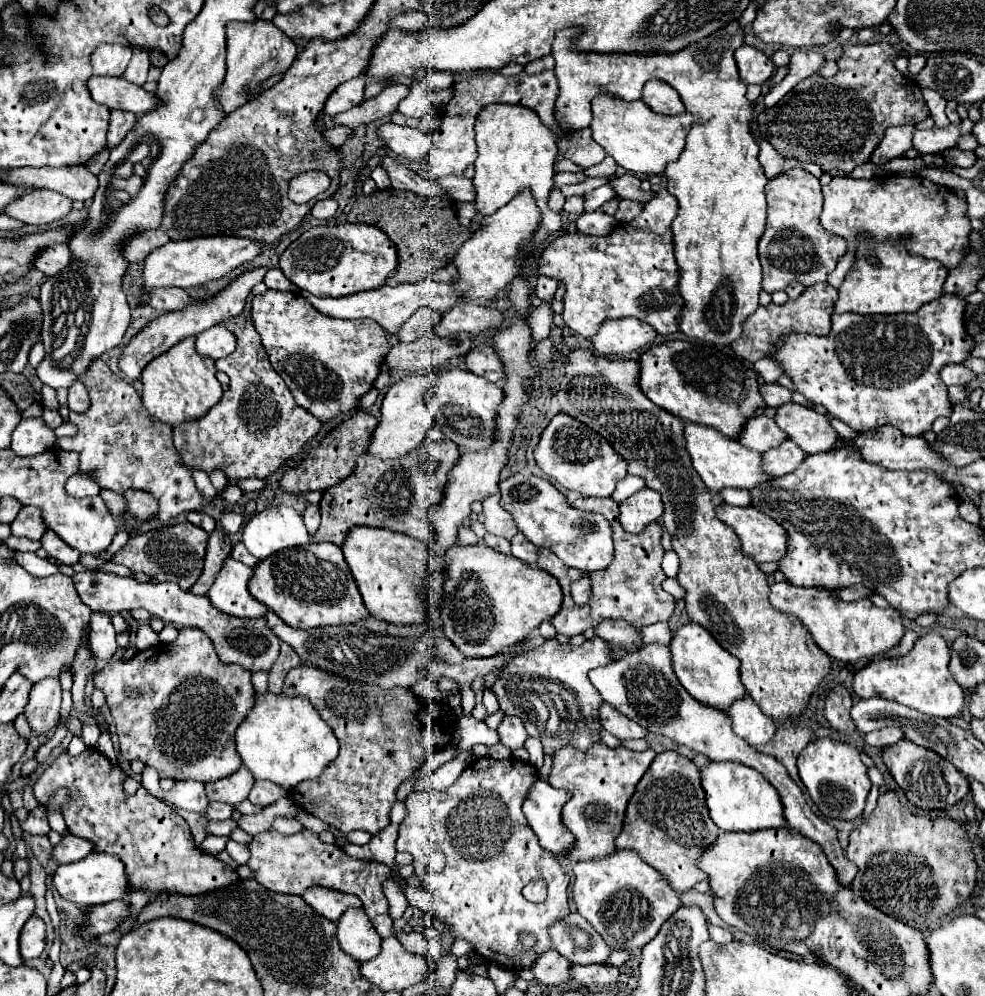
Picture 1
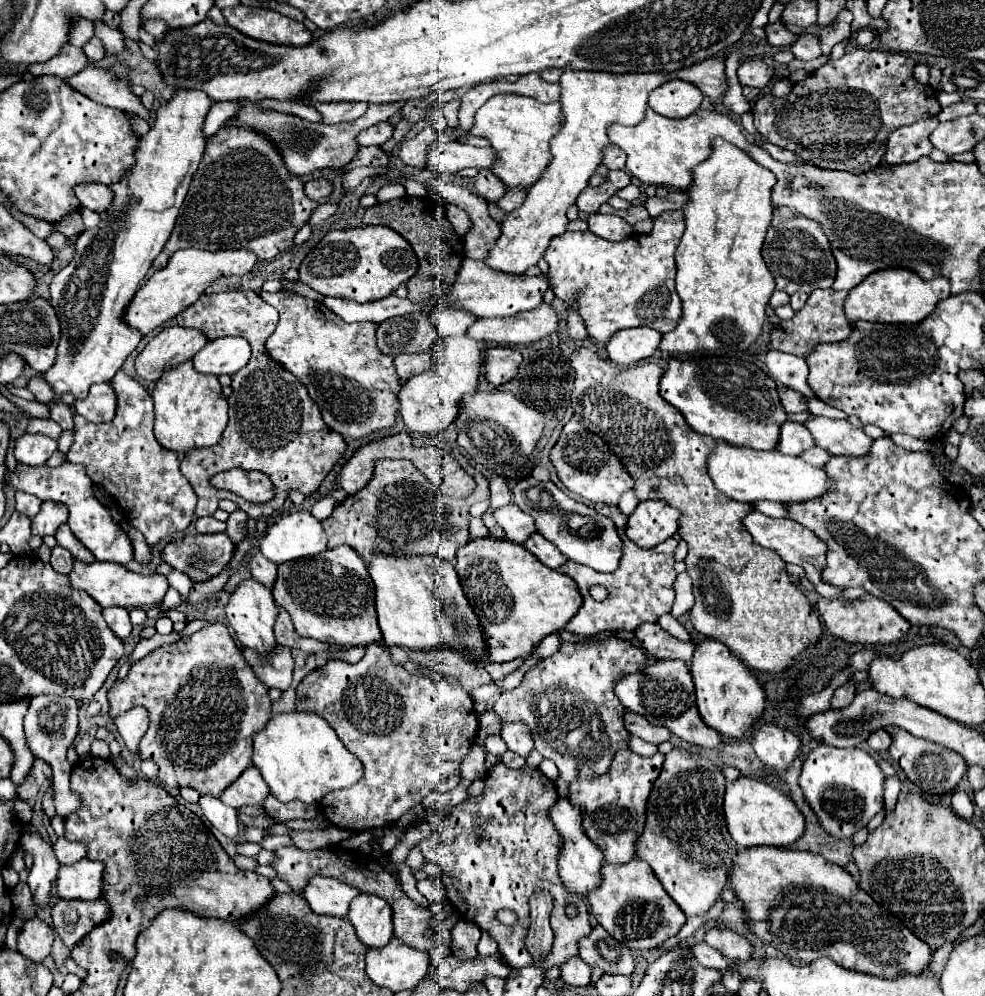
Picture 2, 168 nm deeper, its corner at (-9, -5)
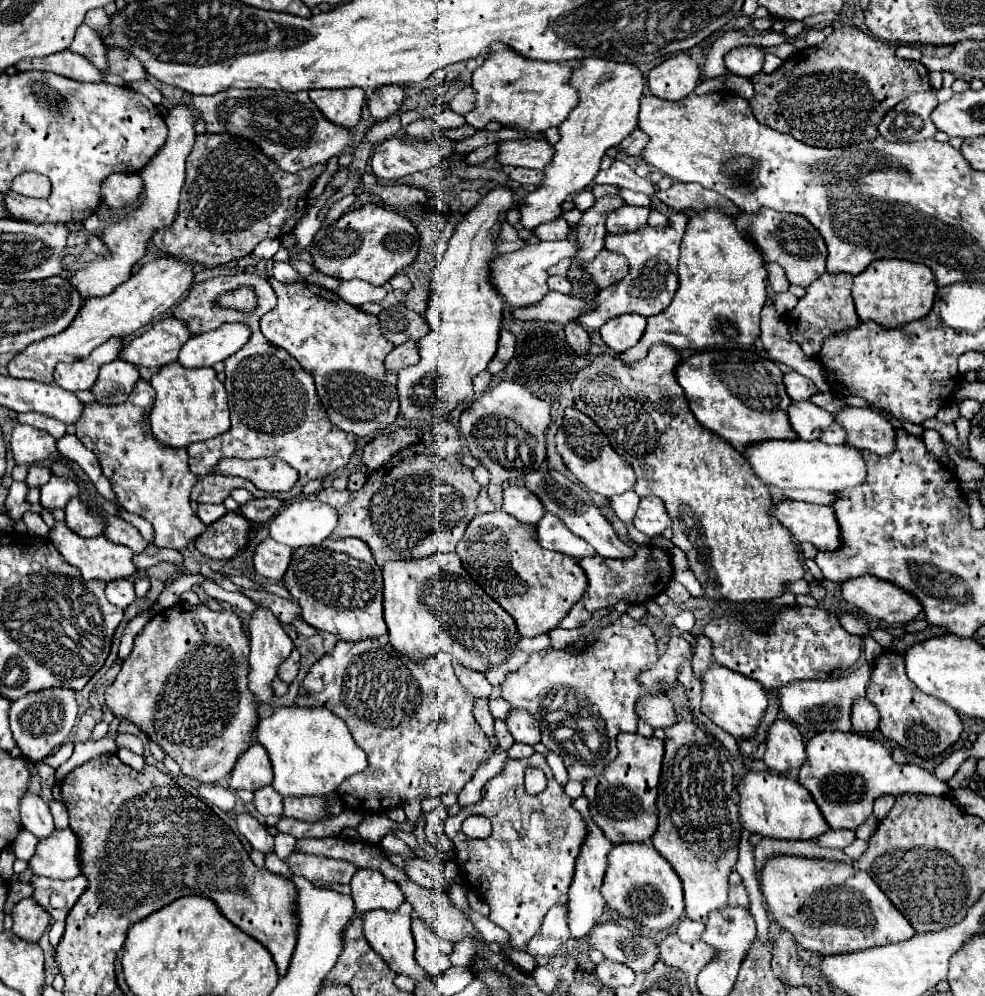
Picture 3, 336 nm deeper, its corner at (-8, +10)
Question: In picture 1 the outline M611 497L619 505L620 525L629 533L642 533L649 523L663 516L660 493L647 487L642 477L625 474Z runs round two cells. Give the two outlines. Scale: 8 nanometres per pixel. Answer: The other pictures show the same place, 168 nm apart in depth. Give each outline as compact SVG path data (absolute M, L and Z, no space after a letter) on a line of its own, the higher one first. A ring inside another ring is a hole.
M625 474L624 479L617 485L611 497L615 502L621 502L630 495L633 495L633 493L637 493L644 486L646 486L645 479L642 479L642 477Z
M647 486L618 502L618 505L620 525L629 533L642 533L649 523L661 520L664 513L660 493Z

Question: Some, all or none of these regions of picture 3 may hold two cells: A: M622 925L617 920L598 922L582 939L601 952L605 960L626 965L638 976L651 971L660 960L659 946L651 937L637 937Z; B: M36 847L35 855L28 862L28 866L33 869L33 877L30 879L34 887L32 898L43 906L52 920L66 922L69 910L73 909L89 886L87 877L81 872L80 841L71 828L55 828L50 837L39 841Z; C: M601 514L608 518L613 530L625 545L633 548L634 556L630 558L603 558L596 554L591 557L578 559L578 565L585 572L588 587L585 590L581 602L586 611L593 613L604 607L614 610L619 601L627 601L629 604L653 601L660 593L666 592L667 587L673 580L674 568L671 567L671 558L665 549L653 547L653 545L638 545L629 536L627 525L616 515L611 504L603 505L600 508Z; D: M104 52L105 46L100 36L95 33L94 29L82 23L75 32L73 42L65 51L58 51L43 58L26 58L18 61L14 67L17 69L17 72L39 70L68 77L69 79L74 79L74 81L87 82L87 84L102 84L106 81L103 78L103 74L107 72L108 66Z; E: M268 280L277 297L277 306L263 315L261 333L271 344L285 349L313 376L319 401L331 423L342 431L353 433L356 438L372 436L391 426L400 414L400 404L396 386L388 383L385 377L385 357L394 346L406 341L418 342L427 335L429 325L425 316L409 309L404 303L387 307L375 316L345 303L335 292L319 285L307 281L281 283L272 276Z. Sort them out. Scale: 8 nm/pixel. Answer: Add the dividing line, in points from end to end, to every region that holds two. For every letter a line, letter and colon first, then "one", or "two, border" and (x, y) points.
A: one
B: two, border (33, 874), (60, 879), (68, 879), (81, 874)
C: one
D: two, border (67, 48), (83, 55), (104, 73)
E: two, border (378, 316), (380, 332), (394, 345)

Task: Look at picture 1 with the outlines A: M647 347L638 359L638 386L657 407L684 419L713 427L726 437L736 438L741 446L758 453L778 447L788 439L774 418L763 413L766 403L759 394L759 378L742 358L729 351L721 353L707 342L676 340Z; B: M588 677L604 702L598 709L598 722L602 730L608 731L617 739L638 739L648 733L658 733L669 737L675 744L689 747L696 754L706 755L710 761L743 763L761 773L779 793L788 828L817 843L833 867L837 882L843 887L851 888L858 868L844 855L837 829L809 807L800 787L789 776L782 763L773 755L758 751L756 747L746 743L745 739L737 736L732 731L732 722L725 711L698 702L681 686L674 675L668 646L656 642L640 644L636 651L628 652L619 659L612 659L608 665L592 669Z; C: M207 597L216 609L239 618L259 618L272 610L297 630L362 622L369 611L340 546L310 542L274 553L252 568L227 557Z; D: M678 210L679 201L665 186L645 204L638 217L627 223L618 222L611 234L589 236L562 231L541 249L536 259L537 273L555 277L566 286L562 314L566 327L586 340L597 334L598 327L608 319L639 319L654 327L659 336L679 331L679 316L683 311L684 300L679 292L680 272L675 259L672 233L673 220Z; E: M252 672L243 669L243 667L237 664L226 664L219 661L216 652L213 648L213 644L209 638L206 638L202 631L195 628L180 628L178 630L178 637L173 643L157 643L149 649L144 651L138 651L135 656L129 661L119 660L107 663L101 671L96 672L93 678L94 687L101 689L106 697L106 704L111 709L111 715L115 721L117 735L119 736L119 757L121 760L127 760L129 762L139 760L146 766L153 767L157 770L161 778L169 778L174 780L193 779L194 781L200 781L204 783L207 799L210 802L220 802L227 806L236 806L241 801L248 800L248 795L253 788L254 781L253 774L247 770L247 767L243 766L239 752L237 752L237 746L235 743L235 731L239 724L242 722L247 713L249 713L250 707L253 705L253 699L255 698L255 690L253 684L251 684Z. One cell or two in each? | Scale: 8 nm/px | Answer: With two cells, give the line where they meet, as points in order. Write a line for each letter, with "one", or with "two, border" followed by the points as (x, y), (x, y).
A: two, border (762, 414), (749, 417), (741, 425), (736, 437)
B: two, border (604, 703), (612, 704), (626, 717), (631, 718), (648, 732)
C: two, border (254, 568), (247, 582), (247, 590), (268, 609)
D: one
E: two, border (242, 766), (235, 772), (204, 784)

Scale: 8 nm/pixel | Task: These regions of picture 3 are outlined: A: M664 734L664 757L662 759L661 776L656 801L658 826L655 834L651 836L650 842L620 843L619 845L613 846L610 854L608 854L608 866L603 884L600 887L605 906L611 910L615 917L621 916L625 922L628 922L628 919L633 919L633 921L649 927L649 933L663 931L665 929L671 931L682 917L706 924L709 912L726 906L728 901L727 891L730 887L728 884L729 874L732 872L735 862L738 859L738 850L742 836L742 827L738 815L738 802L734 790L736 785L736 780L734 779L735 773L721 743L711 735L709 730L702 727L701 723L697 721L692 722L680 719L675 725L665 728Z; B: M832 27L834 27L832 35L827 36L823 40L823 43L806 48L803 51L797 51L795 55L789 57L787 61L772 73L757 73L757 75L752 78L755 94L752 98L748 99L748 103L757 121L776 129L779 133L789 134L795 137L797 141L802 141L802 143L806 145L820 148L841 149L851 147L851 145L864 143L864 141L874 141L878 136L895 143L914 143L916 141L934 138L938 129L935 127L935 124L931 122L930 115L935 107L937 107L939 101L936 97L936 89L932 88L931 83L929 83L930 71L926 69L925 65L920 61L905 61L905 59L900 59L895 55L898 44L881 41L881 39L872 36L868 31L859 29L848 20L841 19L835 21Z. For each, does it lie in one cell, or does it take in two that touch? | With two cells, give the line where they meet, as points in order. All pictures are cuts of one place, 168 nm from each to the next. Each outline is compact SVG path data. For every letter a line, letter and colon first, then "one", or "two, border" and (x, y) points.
A: two, border (650, 841), (652, 847), (668, 863), (681, 883), (685, 916)
B: two, border (932, 88), (915, 92), (900, 100), (878, 123), (877, 131), (880, 135)

